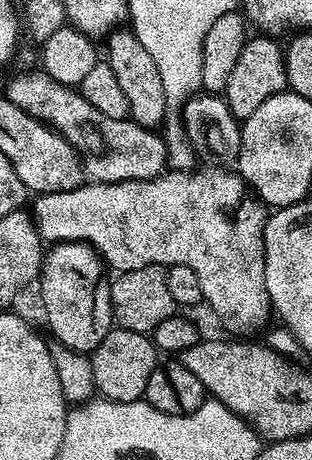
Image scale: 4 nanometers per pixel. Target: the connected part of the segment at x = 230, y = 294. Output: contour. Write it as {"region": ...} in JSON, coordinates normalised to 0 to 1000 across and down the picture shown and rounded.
{"region":[[[631,365],[625,372],[599,376],[567,376],[561,372],[529,372],[506,385],[487,385],[478,393],[394,393],[391,398],[272,398],[237,415],[186,415],[183,420],[131,420],[99,439],[96,461],[103,483],[115,489],[115,500],[128,504],[131,526],[189,528],[199,524],[276,524],[324,559],[349,587],[372,585],[375,596],[404,589],[429,589],[442,580],[471,576],[593,576],[635,598],[635,615],[647,622],[651,661],[679,670],[679,680],[734,715],[744,728],[795,728],[782,724],[821,724],[833,713],[843,717],[862,704],[859,680],[875,678],[869,654],[859,652],[853,633],[853,580],[846,578],[846,496],[865,470],[862,457],[843,437],[824,433],[801,417],[782,391],[769,387],[766,374],[740,372],[728,376],[718,367],[651,367]]]}

